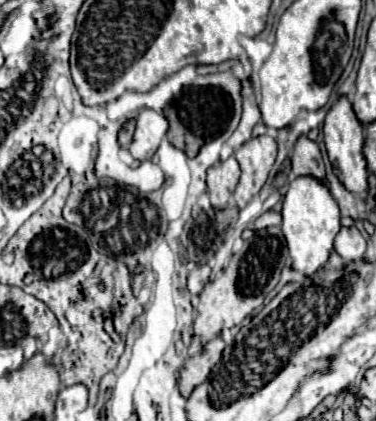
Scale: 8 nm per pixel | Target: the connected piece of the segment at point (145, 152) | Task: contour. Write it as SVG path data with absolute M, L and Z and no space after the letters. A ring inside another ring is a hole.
M144 110L136 118L136 132L134 132L134 142L130 144L130 154L136 160L150 160L160 142L166 138L168 132L168 120L164 114L154 112L154 110Z

